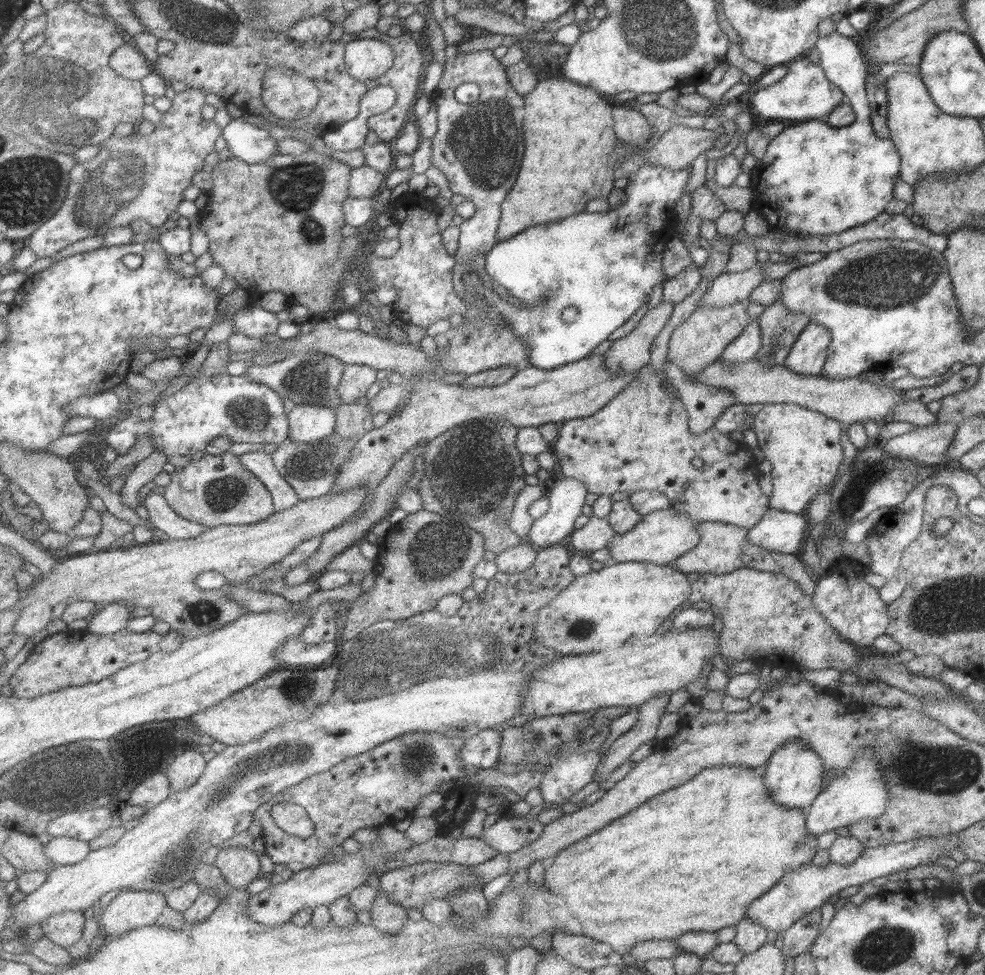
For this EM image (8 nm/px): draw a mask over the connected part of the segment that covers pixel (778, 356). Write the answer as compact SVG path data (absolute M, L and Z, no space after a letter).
M778 302L765 307L756 319L761 344L754 359L766 366L782 364L797 335L810 323L805 314L793 314Z

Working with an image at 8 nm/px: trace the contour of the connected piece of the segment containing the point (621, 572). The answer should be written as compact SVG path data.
M625 562L606 563L601 570L575 578L569 588L540 611L535 640L564 655L591 654L621 646L631 636L653 634L671 616L671 610L685 605L690 595L689 580L669 566Z

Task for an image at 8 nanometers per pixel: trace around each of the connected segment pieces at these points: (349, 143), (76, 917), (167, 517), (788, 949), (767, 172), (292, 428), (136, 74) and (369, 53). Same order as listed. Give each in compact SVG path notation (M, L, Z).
M363 112L356 119L350 120L337 130L322 134L324 144L335 151L349 152L363 148L367 134L371 130L370 120Z
M80 910L56 914L42 923L43 936L49 937L55 944L67 949L83 938L87 919L89 915Z
M149 494L144 497L143 506L148 510L149 520L170 539L197 538L209 530L203 524L182 518L167 502L164 494Z
M819 907L814 908L781 932L783 937L781 952L785 957L796 957L805 953L814 938L818 936L819 910Z
M834 31L829 36L818 37L814 47L819 52L819 66L825 79L837 86L843 95L848 96L847 101L852 108L854 119L851 124L839 128L829 126L825 120L807 119L800 124L784 127L769 141L764 157L756 162L756 168L751 172L752 192L756 192L752 199L752 209L774 232L827 235L861 226L885 210L886 204L893 198L894 180L899 177L900 161L897 150L890 138L877 138L870 123L865 84L870 66L861 46L851 37L840 36Z
M297 404L288 415L288 438L307 444L319 443L336 432L336 418L334 408Z
M130 41L113 54L110 64L120 76L141 82L157 70Z
M378 39L352 40L346 49L345 62L353 78L371 82L393 68L395 53L391 45Z

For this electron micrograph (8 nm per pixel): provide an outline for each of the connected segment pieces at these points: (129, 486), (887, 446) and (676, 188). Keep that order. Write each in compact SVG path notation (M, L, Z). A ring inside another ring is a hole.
M157 450L149 458L136 465L128 474L124 486L121 488L123 504L129 508L137 508L141 504L139 503L139 492L143 490L145 484L155 480L163 472L163 466L167 462L169 462L167 455Z
M957 424L917 426L911 432L887 439L881 443L881 447L886 454L900 460L914 460L921 464L943 464L946 462L946 450L956 428Z
M645 164L639 172L627 177L622 203L605 212L580 212L560 221L538 224L525 228L512 239L502 240L485 255L487 274L495 283L509 290L511 296L521 298L527 307L515 307L509 301L496 300L490 296L494 308L500 312L504 322L527 345L531 364L541 370L573 364L583 360L591 348L607 338L615 328L619 328L627 318L631 318L637 308L647 300L655 284L667 279L662 267L665 243L671 238L670 226L677 216L673 213L676 202L685 195L691 167L685 170L667 170L660 166ZM567 308L578 309L573 322L563 320Z

